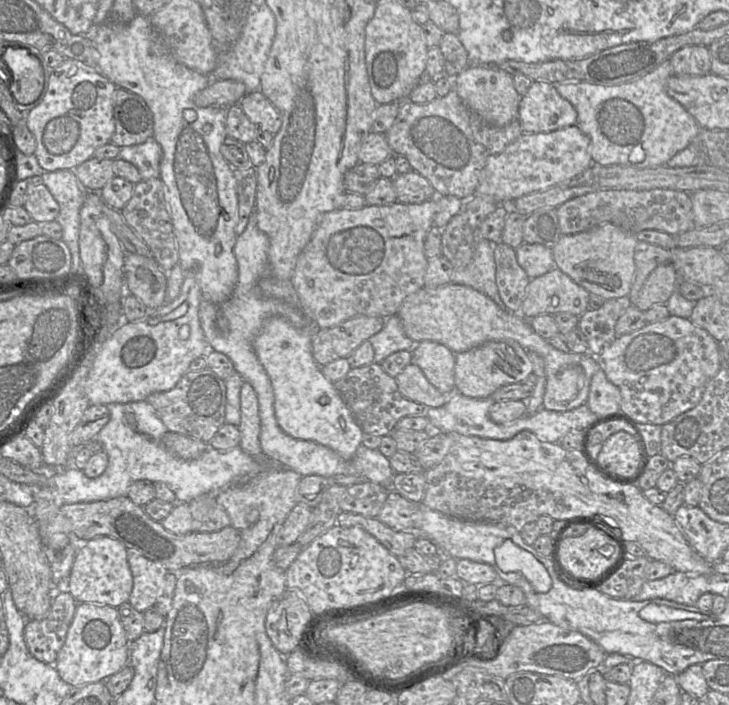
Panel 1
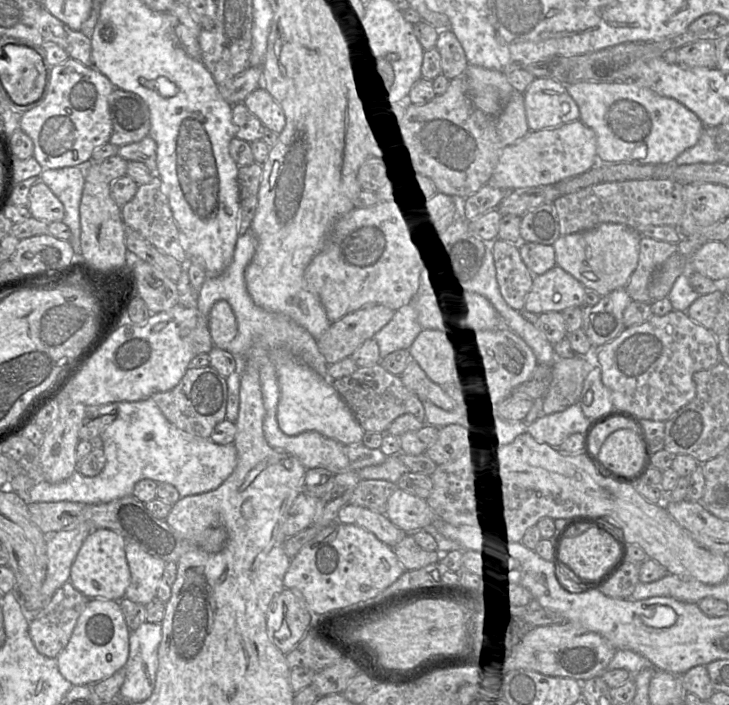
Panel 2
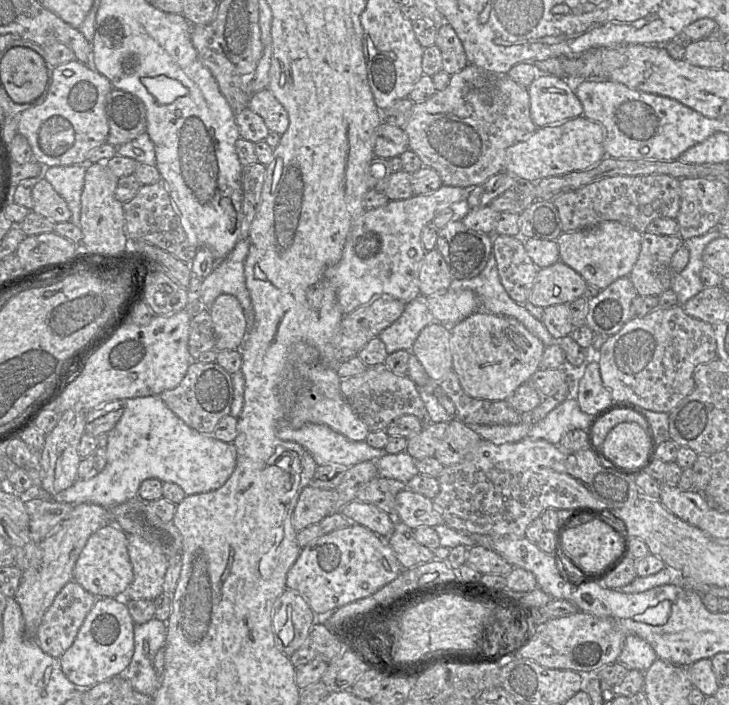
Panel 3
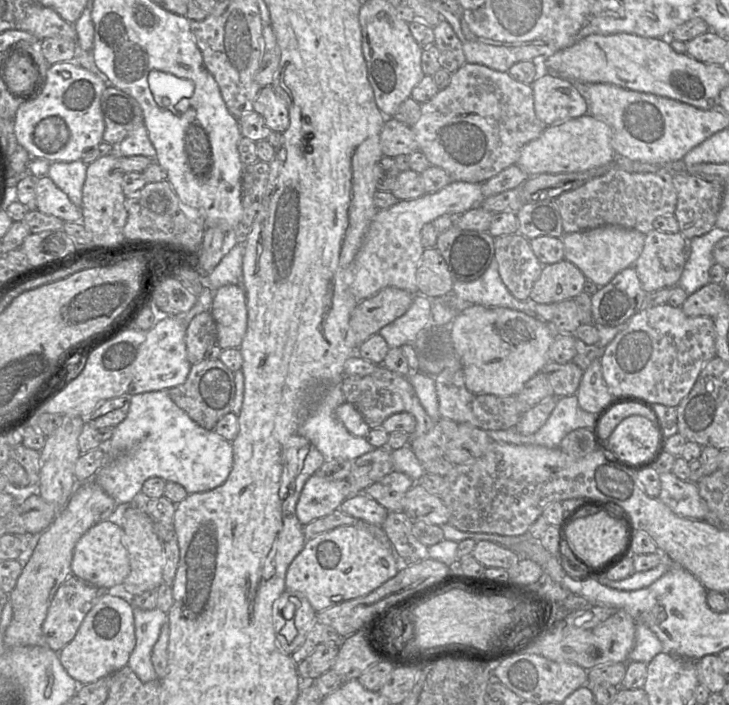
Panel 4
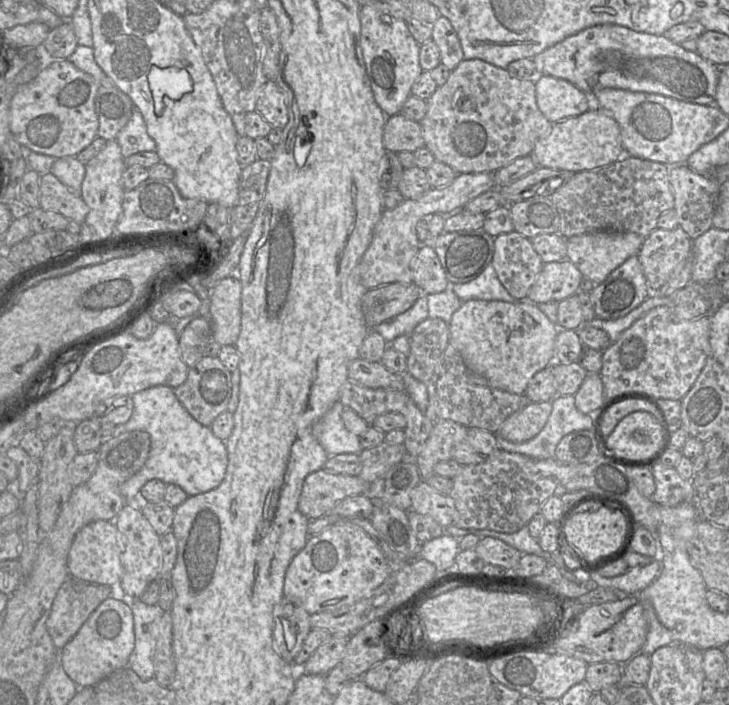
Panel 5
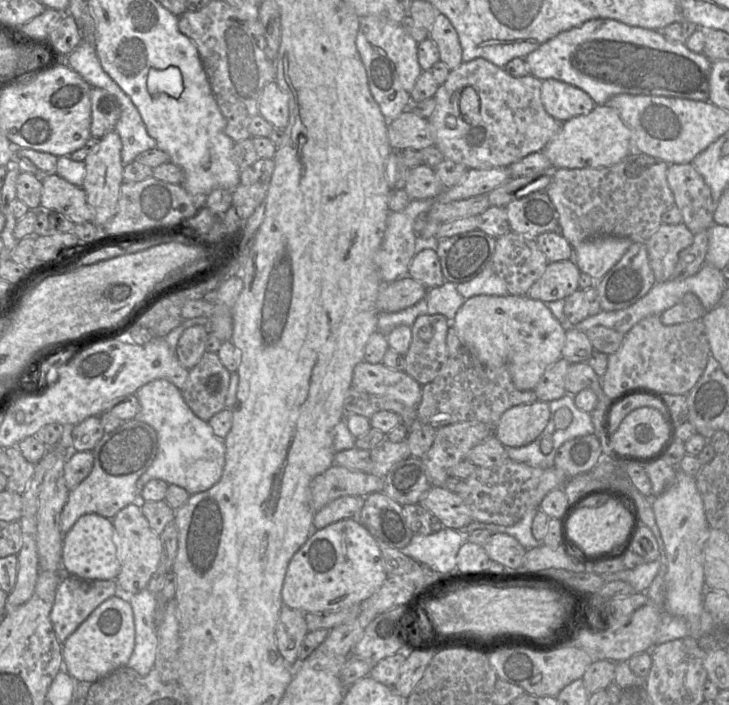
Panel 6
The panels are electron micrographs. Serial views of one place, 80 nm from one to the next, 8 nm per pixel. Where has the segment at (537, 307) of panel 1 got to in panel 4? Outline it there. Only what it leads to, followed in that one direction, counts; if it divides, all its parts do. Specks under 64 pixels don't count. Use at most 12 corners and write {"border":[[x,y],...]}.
{"border":[[568,260],[544,265],[529,300],[556,304],[583,291]]}

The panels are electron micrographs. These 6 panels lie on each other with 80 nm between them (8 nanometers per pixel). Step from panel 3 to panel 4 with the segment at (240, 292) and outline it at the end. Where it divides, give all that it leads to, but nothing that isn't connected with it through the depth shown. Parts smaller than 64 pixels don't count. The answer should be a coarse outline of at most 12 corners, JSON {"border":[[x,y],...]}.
{"border":[[228,242],[219,264],[207,275],[213,291],[243,287],[243,243]]}

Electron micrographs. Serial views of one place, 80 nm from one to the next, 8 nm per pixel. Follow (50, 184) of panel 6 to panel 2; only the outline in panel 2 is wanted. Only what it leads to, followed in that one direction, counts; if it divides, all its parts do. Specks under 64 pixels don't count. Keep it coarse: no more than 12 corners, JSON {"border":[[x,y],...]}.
{"border":[[43,182],[30,187],[28,210],[46,223],[60,222],[63,204]]}

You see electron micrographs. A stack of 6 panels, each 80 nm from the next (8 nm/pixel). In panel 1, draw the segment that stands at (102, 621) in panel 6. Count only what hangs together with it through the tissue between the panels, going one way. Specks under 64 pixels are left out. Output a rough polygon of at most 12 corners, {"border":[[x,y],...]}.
{"border":[[79,603],[53,666],[72,687],[129,664],[117,608]]}

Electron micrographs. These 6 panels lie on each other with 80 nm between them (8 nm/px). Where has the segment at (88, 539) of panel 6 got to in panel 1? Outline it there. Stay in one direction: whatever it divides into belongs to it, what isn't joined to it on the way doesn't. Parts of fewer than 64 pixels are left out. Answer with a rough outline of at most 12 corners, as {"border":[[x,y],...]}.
{"border":[[101,536],[78,546],[67,591],[118,608],[133,577],[127,548]]}

